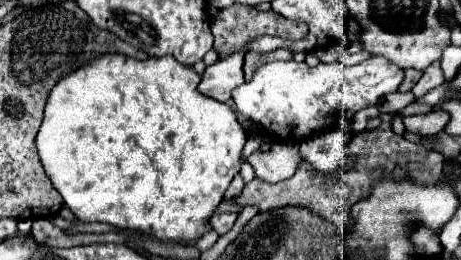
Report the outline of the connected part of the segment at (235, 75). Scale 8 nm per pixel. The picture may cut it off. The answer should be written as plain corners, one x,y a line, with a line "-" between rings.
235,52
223,60
217,60
213,66
207,66
201,74
201,84
197,90
219,102
231,100
231,90
245,82
243,56
243,52

